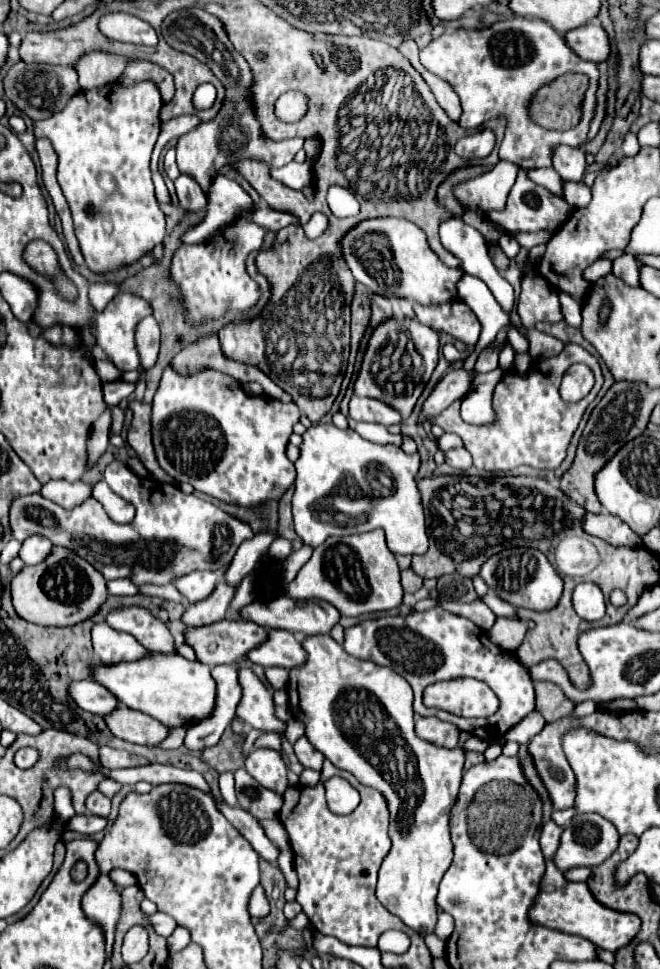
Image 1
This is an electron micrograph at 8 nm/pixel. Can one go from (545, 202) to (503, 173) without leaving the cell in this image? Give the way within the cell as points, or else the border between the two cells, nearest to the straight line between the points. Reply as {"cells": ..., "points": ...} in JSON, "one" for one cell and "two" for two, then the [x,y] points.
{"cells":"two","points":[[486,214],[486,212],[502,211],[506,207],[509,193],[511,192],[513,185],[515,184],[518,172],[520,170]]}

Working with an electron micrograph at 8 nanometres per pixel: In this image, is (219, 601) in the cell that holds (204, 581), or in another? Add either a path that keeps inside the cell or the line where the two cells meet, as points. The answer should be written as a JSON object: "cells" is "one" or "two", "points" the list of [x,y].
{"cells":"two","points":[[192,604],[208,599],[213,594],[213,591],[217,586],[218,580],[220,579],[220,576]]}

